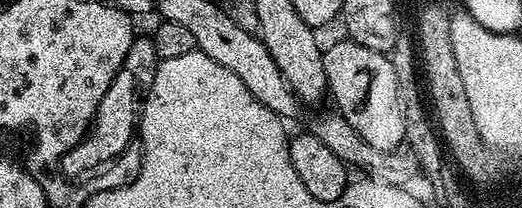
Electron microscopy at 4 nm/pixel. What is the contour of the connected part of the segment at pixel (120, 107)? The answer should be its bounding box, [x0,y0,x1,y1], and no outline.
[61,35,157,176]

